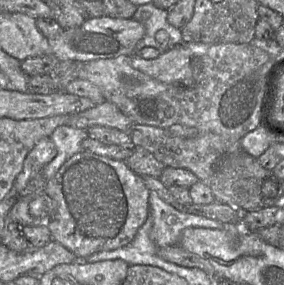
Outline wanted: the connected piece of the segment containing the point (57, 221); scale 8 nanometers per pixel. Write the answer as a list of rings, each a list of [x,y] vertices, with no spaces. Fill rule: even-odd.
[[[82,150],[47,180],[41,196],[52,199],[48,213],[51,239],[83,260],[93,253],[129,244],[149,215],[149,195],[143,177],[132,171],[126,161]]]

